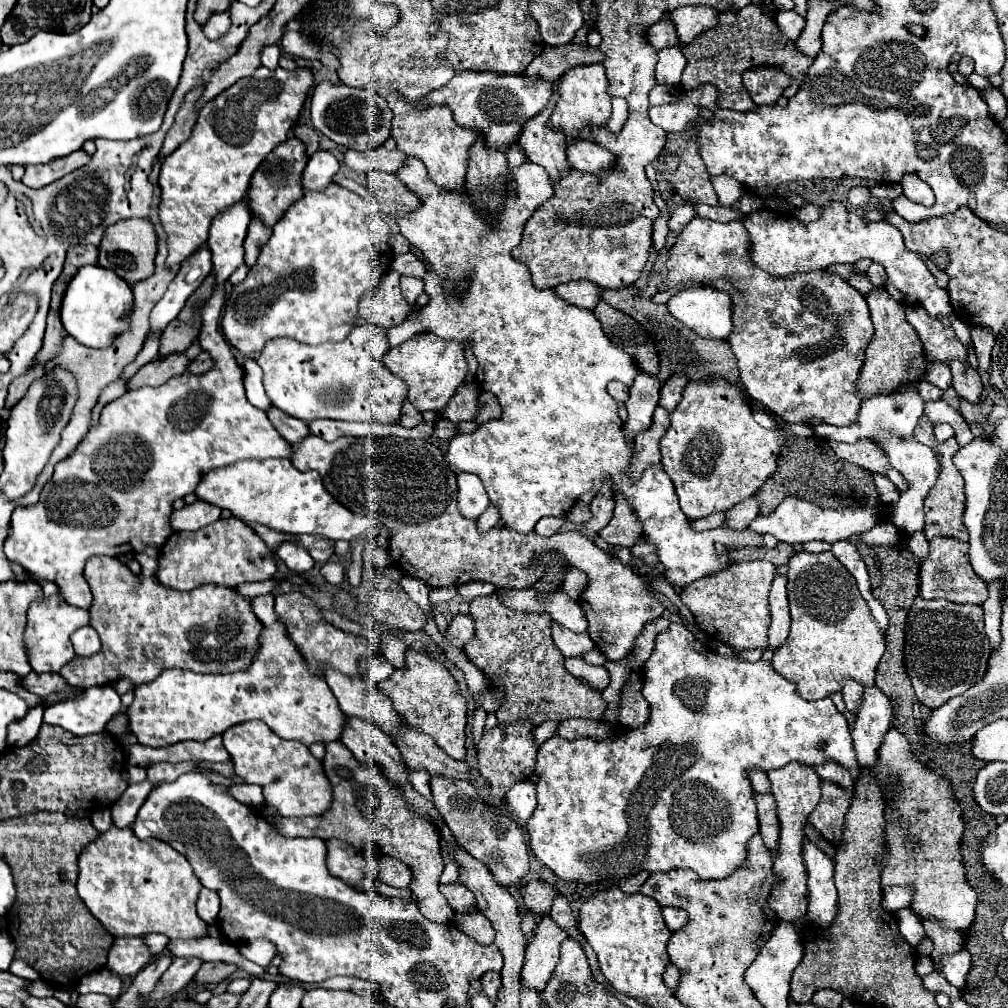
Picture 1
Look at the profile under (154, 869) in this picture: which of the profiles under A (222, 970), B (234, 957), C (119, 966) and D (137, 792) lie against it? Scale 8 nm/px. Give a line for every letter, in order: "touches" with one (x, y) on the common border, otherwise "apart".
A: apart
B: touches (189, 939)
C: touches (127, 936)
D: touches (122, 827)

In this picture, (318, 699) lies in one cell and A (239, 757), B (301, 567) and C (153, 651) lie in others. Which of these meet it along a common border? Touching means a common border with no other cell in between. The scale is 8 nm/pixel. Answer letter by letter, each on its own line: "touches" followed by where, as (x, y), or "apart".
A: touches (268, 728)
B: apart
C: touches (219, 672)

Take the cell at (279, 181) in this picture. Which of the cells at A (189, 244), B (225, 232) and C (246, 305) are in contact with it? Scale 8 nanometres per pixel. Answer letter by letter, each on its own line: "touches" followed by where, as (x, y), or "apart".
A: touches (260, 163)
B: touches (248, 207)
C: touches (287, 209)

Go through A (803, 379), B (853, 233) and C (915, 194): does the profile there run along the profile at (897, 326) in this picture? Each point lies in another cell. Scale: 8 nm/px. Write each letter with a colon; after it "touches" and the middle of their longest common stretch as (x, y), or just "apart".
A: touches (865, 348)
B: touches (893, 298)
C: apart

